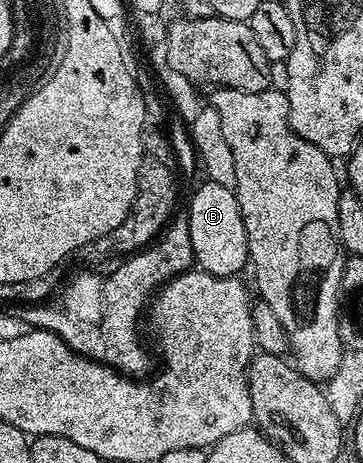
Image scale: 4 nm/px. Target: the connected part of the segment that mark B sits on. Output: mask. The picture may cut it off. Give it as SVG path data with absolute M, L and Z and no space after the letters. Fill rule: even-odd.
M204 182L204 185L192 196L186 205L188 225L190 226L190 246L194 246L192 255L195 267L212 276L241 275L243 268L249 267L248 235L242 222L242 210L236 201L232 188L221 184Z

